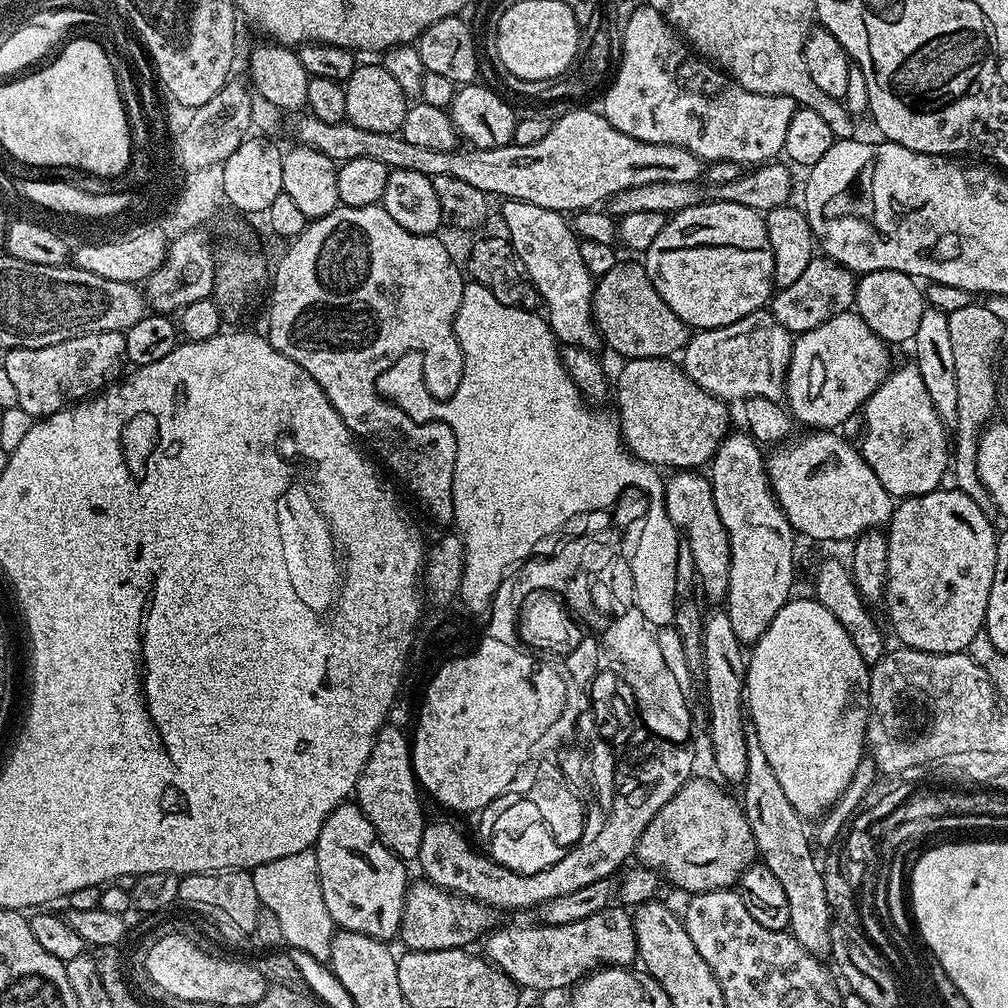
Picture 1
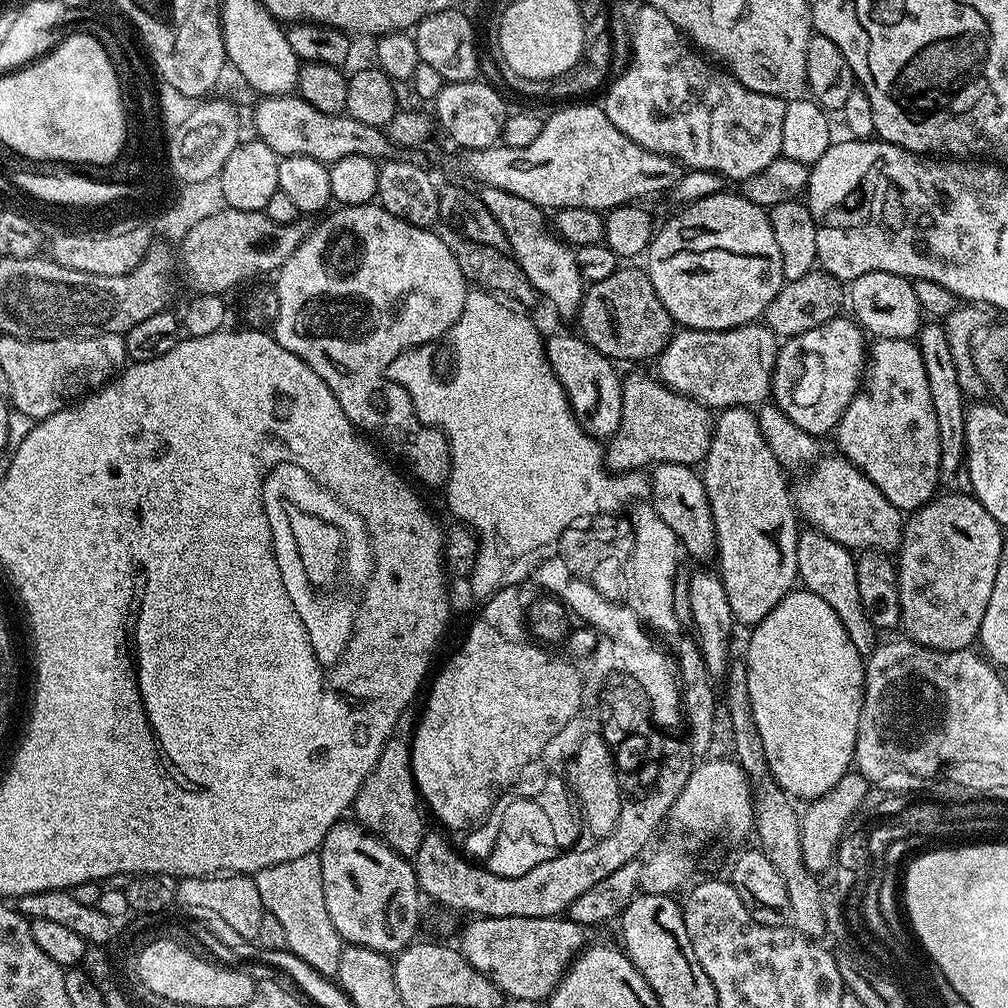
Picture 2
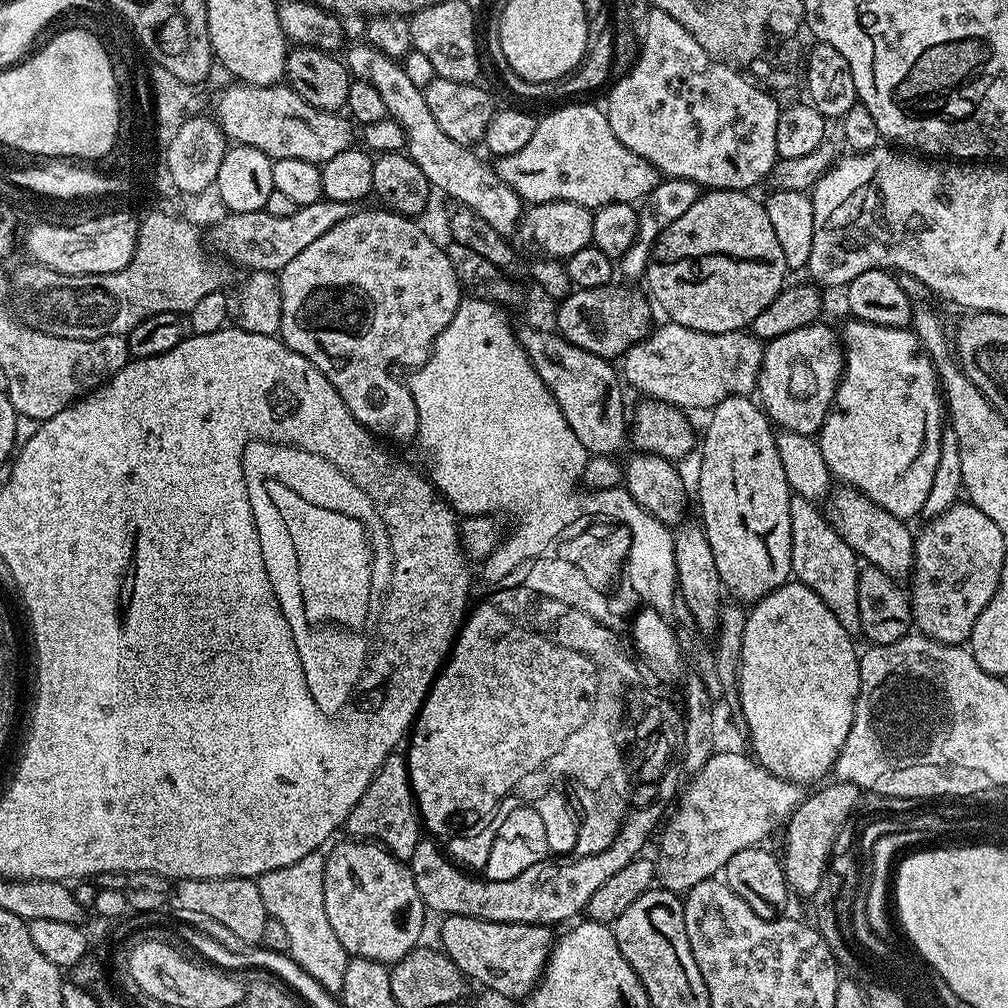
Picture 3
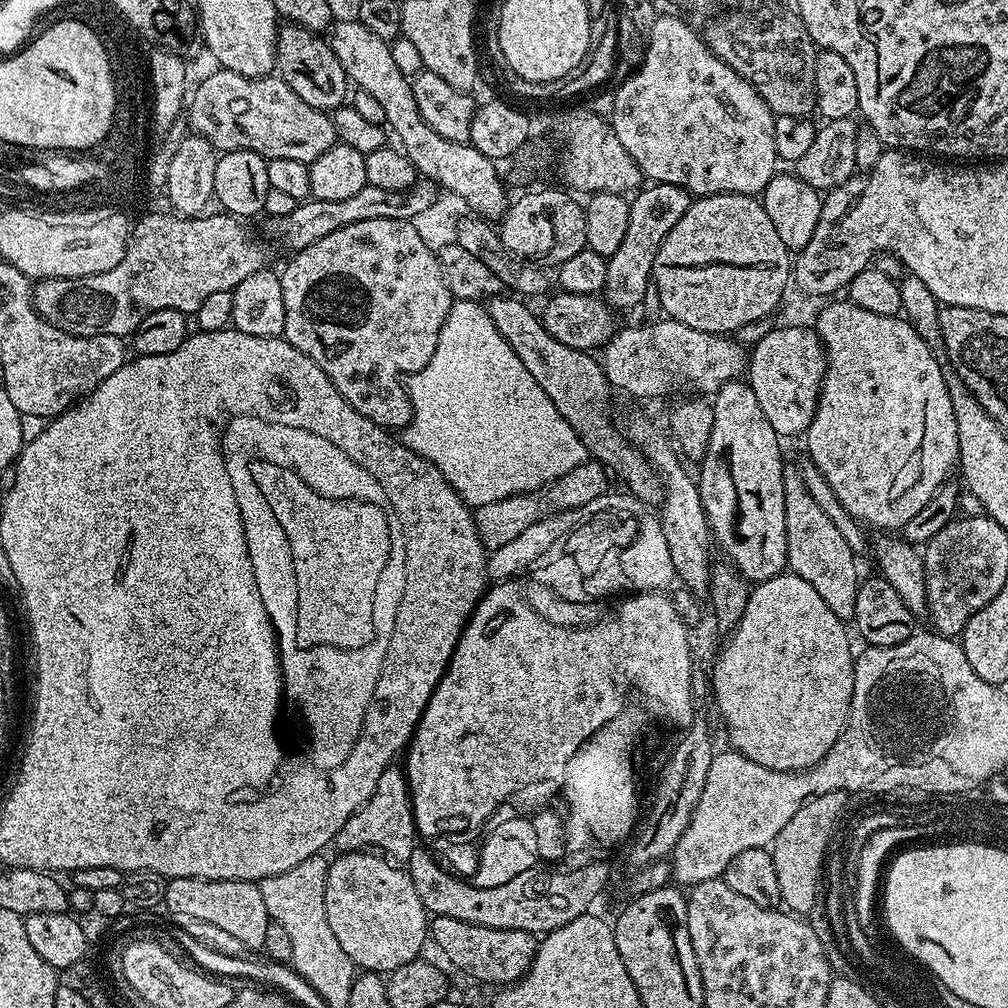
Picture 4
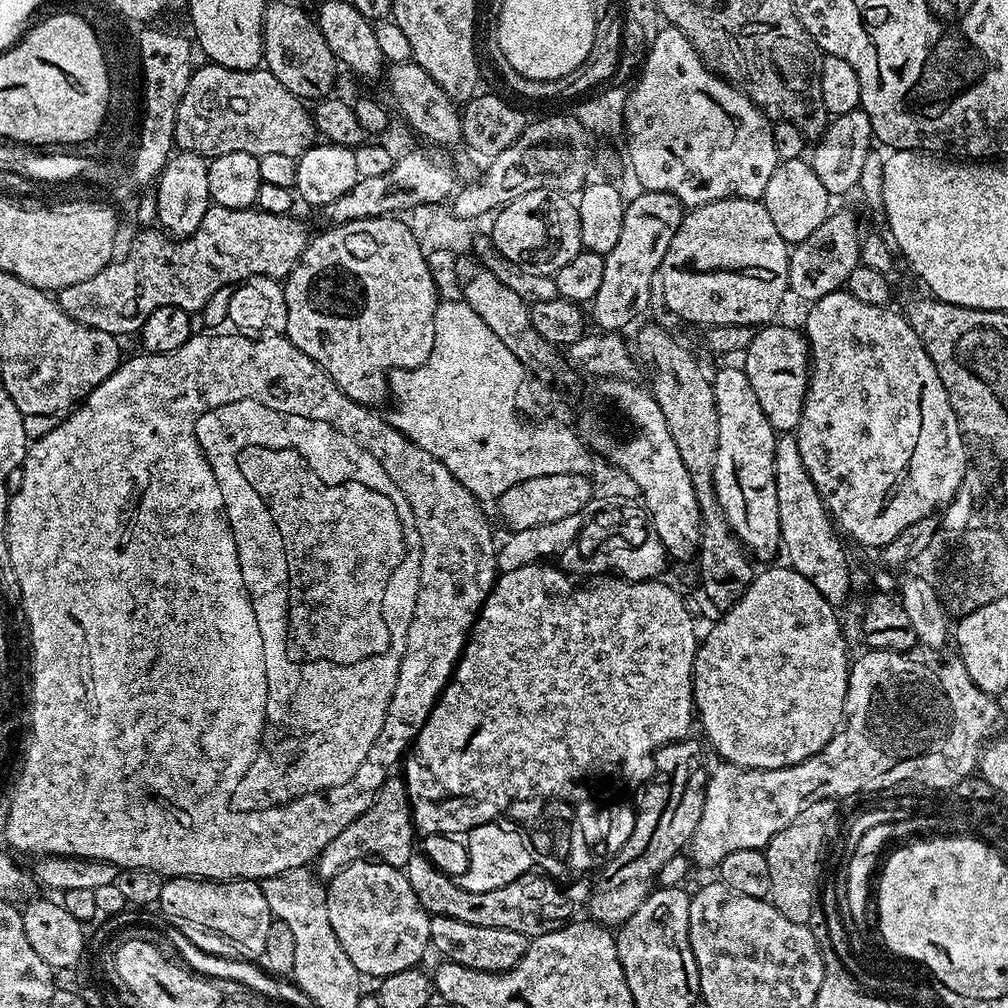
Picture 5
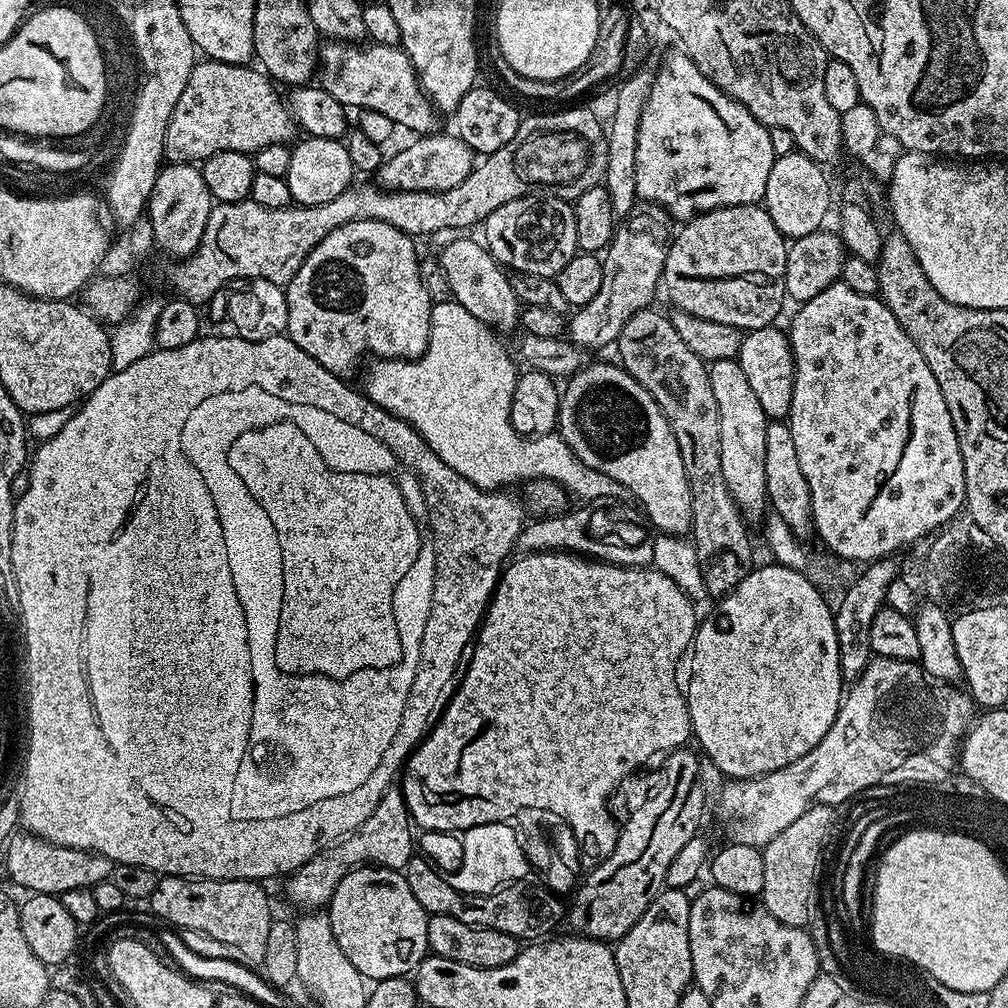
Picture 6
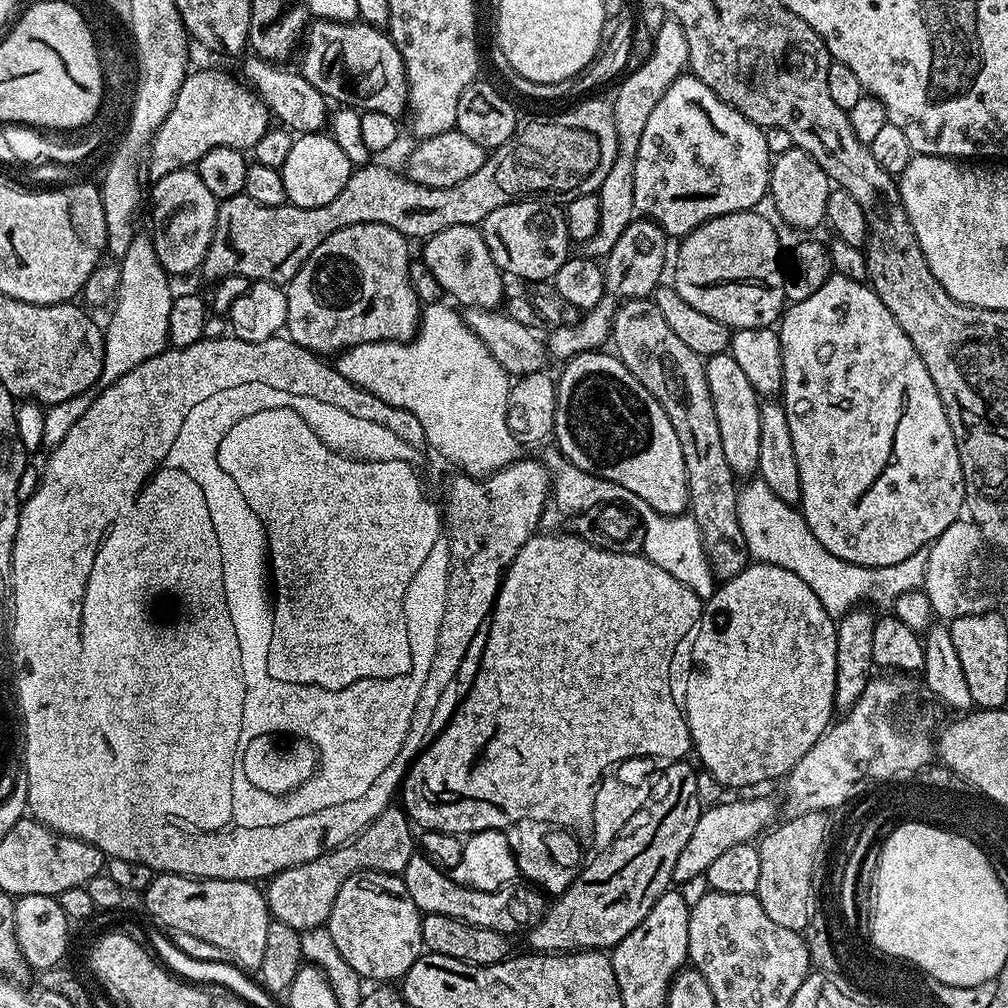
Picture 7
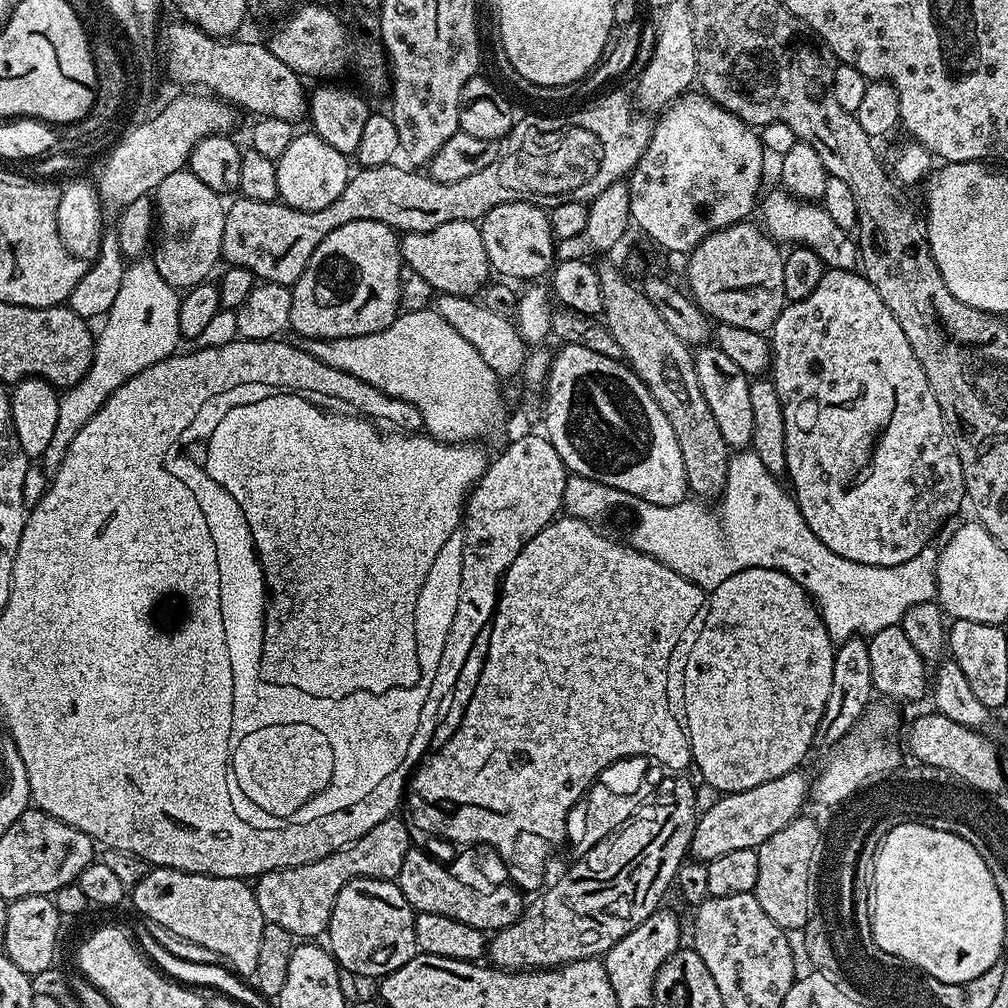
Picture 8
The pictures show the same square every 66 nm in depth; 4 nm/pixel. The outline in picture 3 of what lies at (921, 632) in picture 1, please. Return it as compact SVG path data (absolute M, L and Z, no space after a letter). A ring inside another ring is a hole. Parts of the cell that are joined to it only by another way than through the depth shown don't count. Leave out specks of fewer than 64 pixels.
M969 502L951 504L940 516L927 521L921 532L914 536L914 562L910 577L910 599L912 601L912 622L915 631L922 636L929 636L939 644L963 645L972 637L974 622L978 614L986 610L1002 574L1002 562L1006 559L1004 543L1006 537L1002 530Z

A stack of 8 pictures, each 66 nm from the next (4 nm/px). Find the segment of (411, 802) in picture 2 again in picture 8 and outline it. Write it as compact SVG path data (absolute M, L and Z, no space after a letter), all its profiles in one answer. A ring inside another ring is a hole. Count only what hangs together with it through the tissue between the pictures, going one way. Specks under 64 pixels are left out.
M396 814L388 816L378 822L374 830L366 830L362 838L326 858L318 858L297 868L279 868L259 877L254 891L258 910L262 910L265 921L282 926L282 930L289 932L293 938L320 938L327 933L334 902L346 882L358 878L395 881L408 849L414 844L408 833L409 825L404 825L398 817Z

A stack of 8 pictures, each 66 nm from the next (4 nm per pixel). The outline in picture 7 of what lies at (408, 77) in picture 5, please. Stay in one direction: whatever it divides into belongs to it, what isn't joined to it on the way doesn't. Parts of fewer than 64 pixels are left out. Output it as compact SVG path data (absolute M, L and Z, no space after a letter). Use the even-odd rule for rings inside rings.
M313 19L302 33L298 56L299 52L298 70L329 101L397 118L407 113L408 79L398 46L373 24Z

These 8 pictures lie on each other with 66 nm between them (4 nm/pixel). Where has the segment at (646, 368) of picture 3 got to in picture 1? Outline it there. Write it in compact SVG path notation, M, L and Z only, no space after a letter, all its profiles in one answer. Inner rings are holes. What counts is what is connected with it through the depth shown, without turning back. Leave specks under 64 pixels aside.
M771 311L751 312L730 326L705 328L692 334L682 351L682 367L695 384L719 400L743 402L768 398L783 401L793 339L793 333L778 323Z

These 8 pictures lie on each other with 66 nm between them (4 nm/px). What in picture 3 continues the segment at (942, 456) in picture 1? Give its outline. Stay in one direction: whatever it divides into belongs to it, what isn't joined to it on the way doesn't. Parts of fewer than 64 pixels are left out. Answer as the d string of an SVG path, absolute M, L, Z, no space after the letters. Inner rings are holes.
M855 318L849 321L844 332L842 328L844 372L829 414L819 430L818 443L826 466L841 485L855 490L899 520L907 521L908 516L920 516L922 502L930 494L930 482L934 482L934 470L938 470L939 447L946 429L942 387L931 358L911 327L878 326Z

